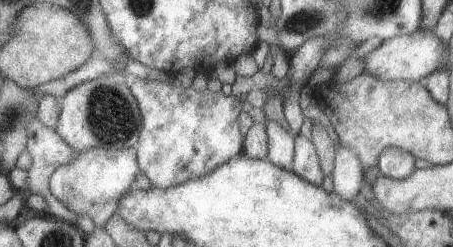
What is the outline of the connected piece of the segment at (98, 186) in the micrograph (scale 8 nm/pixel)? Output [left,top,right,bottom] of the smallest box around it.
[48,148,140,228]

